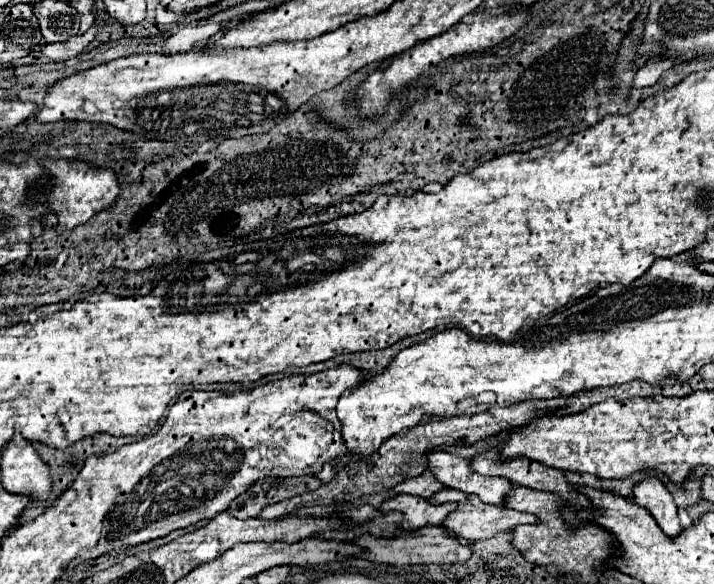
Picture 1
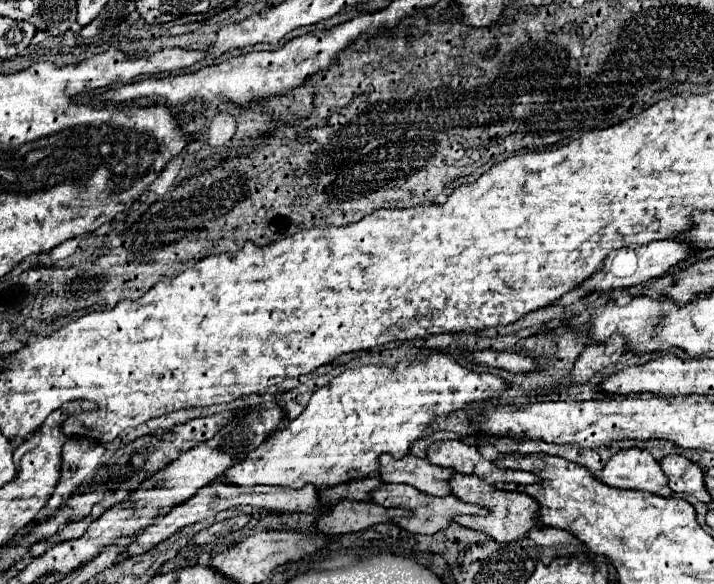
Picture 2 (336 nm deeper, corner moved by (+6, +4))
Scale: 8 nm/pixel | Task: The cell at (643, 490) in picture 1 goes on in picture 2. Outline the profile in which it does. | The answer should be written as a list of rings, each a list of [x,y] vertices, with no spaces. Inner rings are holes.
[[[630,448],[614,454],[600,472],[600,480],[612,488],[644,490],[654,494],[666,486],[666,476],[660,464],[648,450],[640,448]]]

